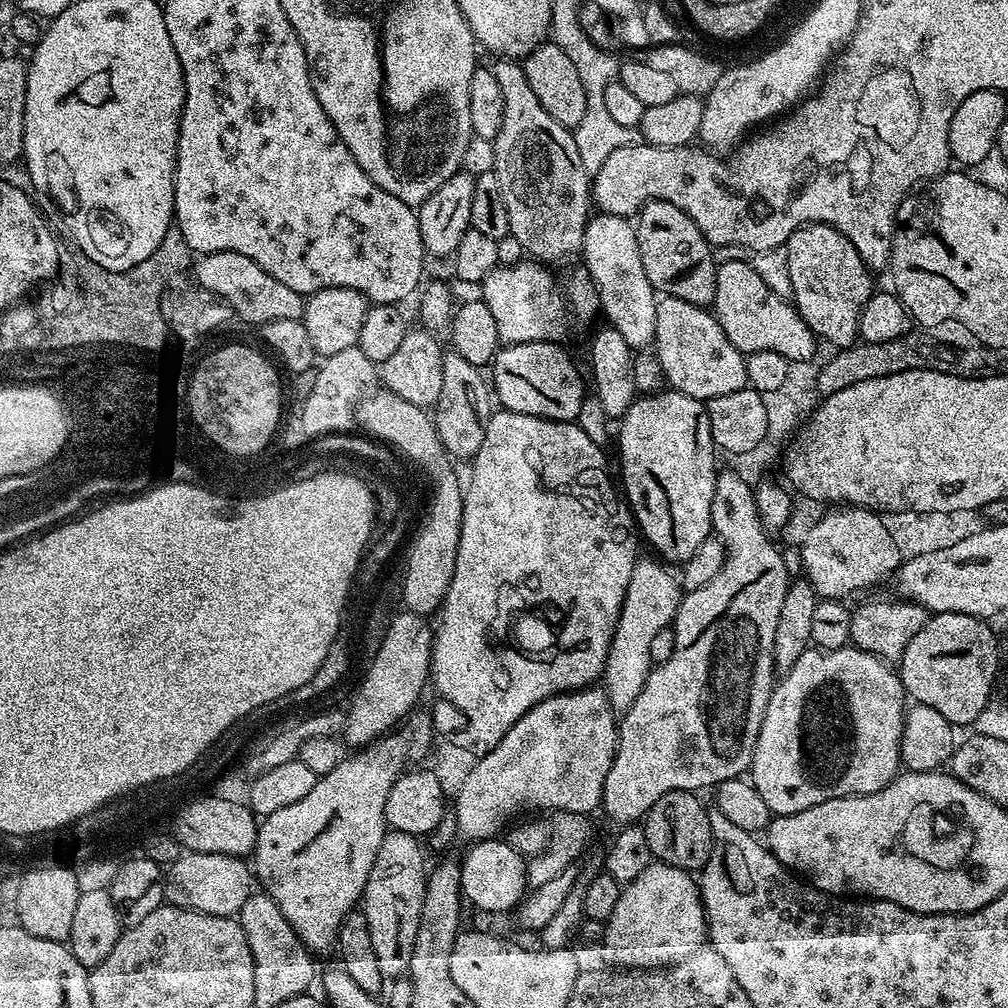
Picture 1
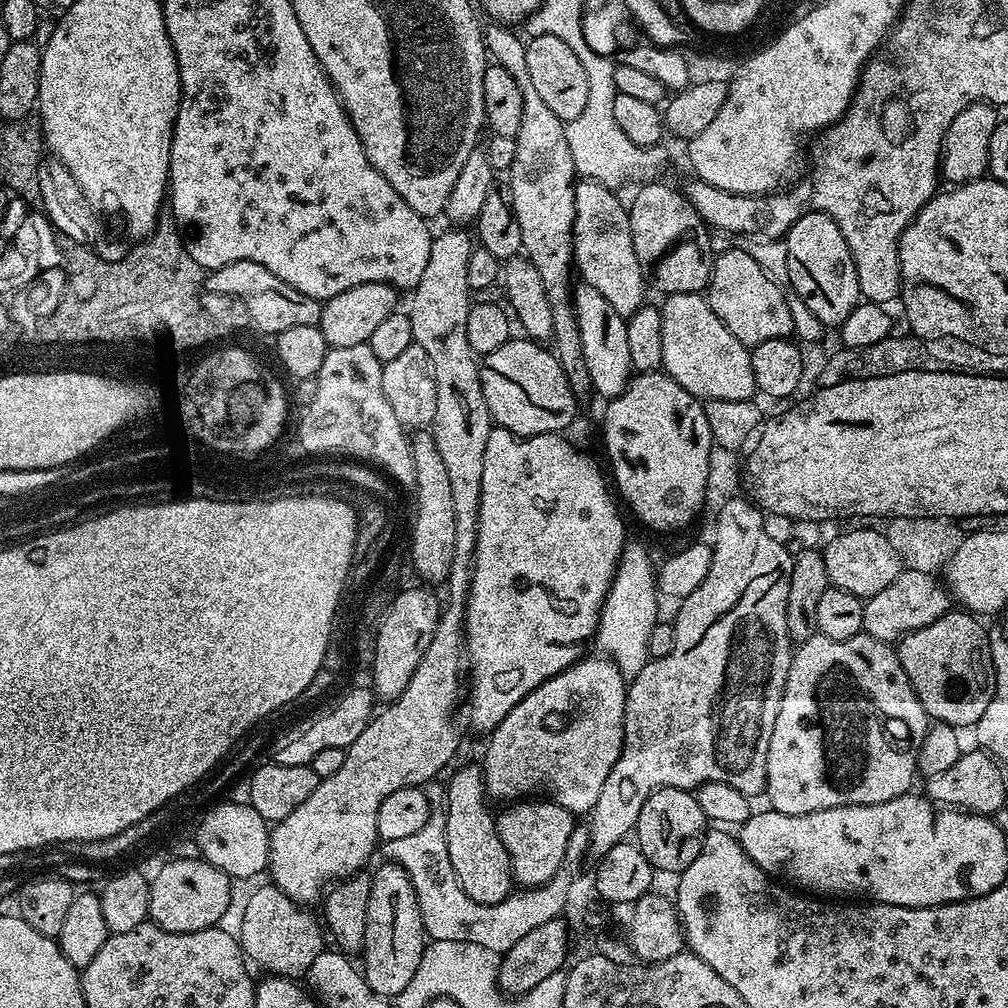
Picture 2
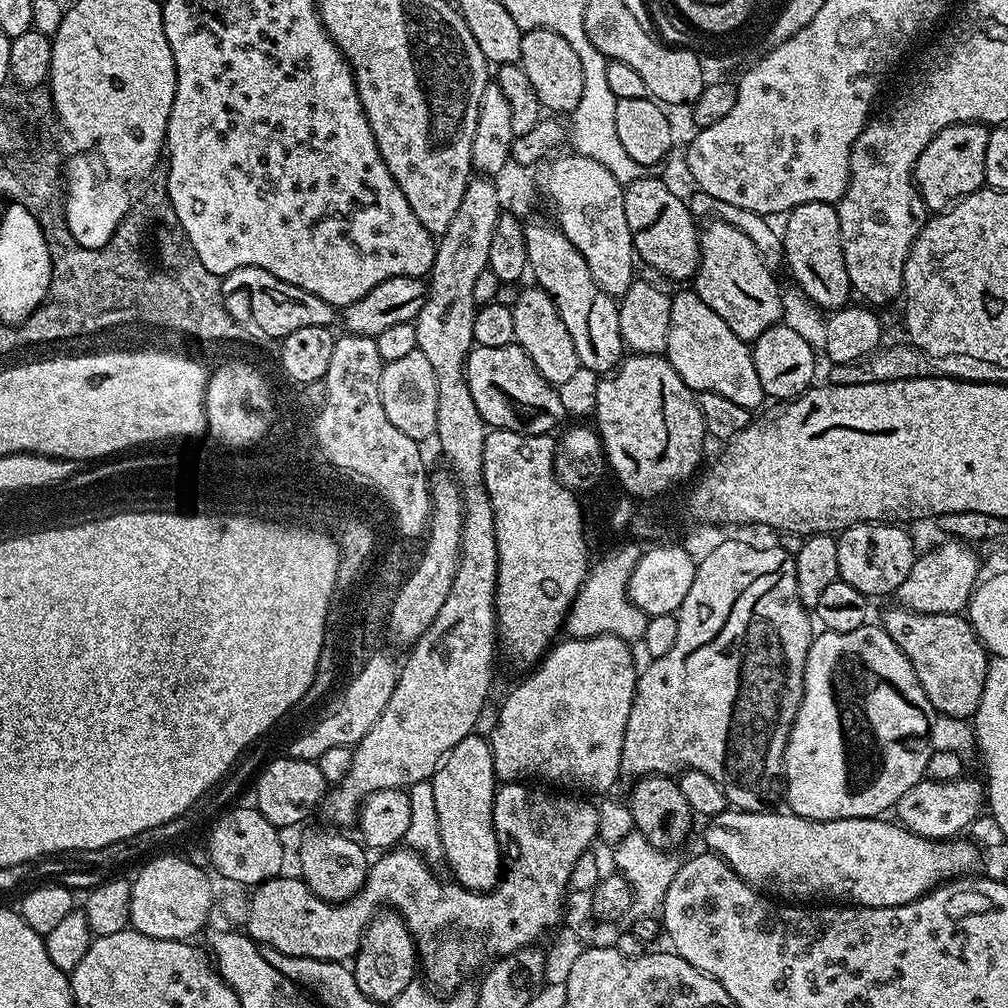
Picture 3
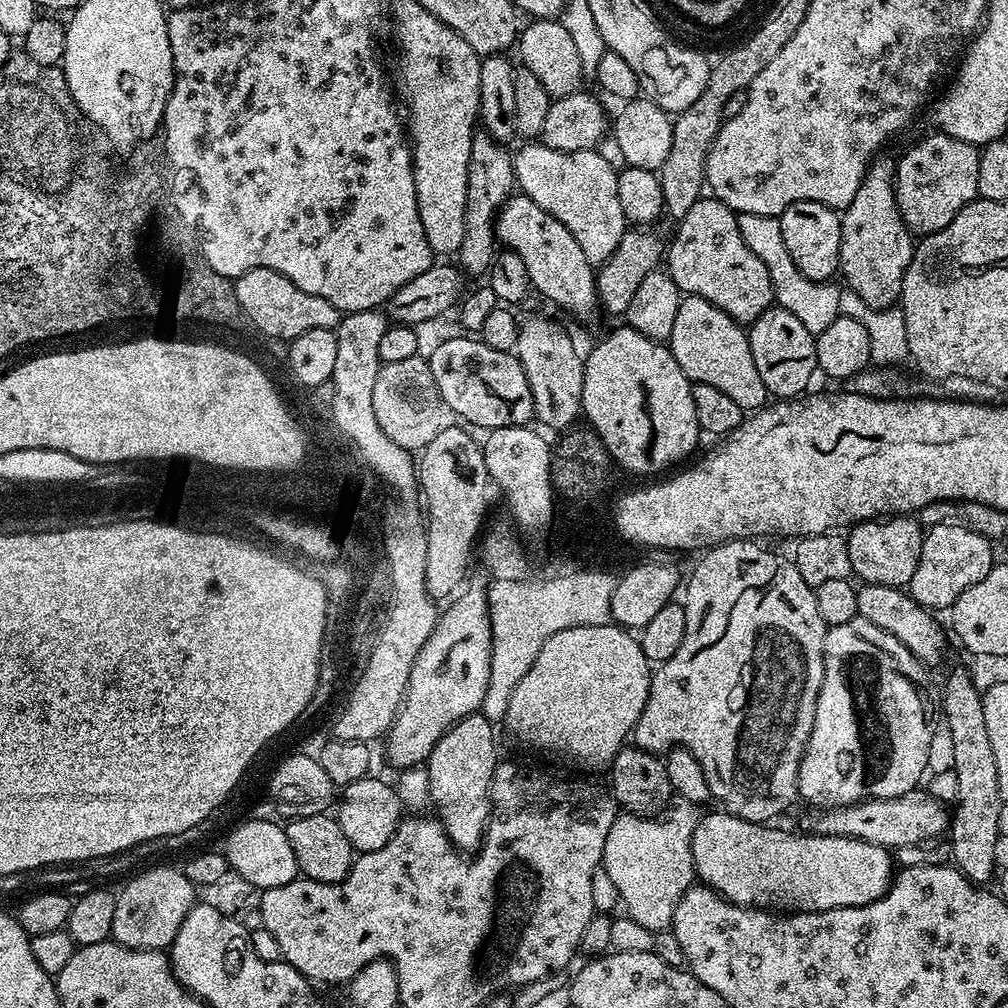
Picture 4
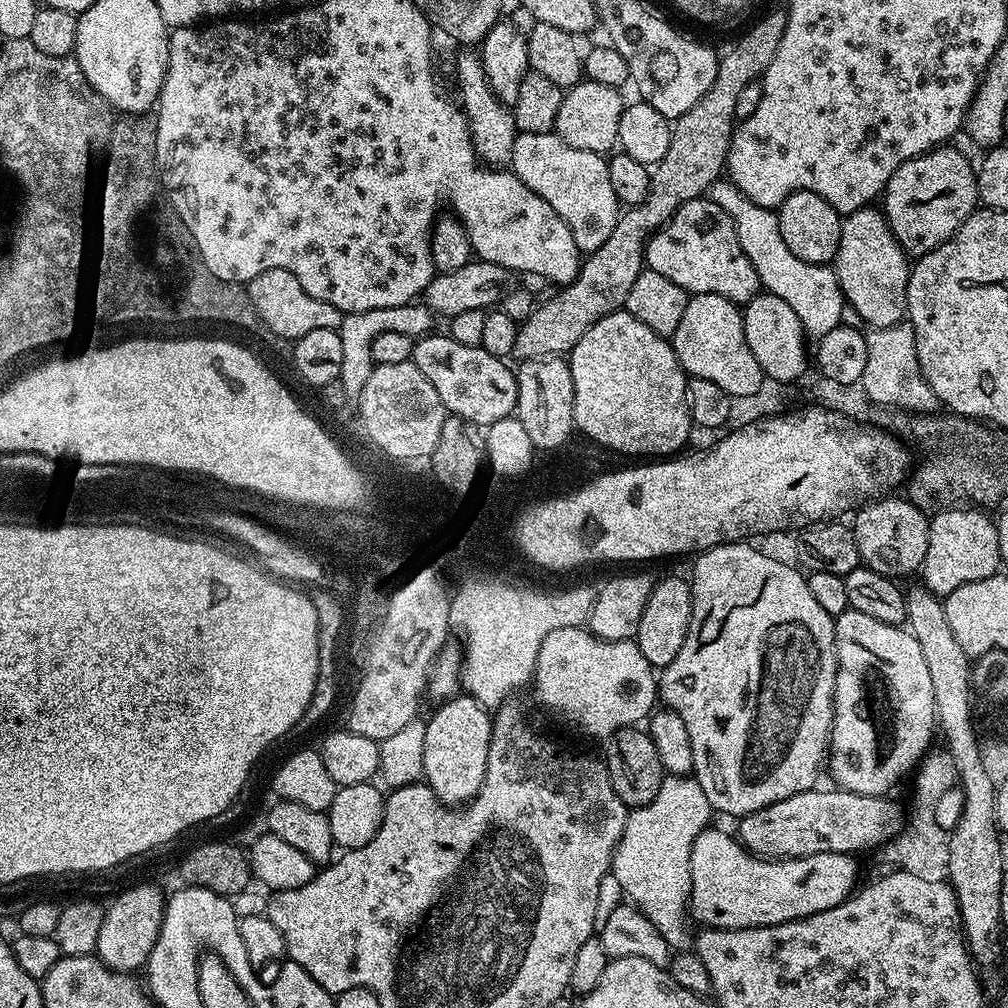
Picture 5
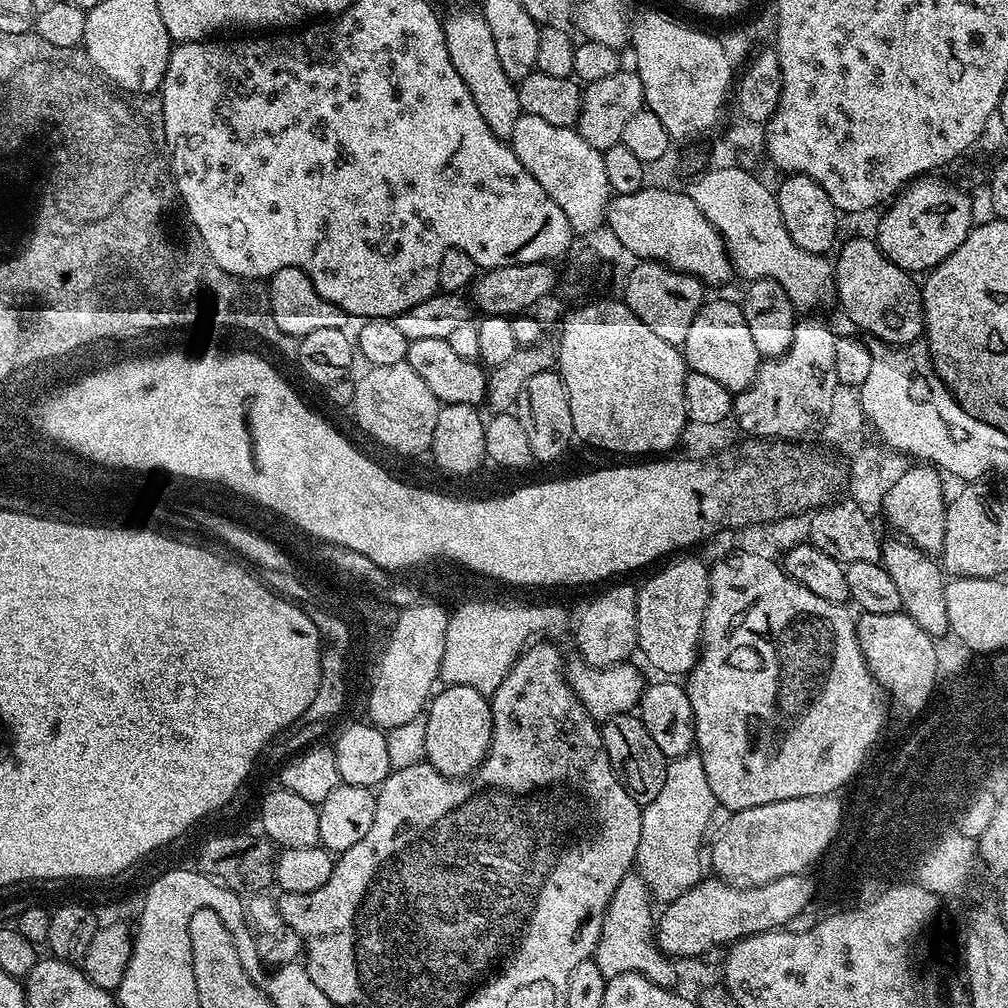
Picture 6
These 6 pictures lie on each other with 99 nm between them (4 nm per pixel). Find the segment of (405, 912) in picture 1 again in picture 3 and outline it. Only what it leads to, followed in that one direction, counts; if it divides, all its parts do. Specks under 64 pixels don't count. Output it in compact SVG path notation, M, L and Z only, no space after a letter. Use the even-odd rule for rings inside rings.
M377 911L360 939L360 948L355 954L351 969L358 982L358 990L362 990L366 998L376 1000L382 1006L391 1005L392 1000L398 998L402 990L406 990L406 986L413 984L418 976L416 942L412 939L408 923L400 917L399 912Z

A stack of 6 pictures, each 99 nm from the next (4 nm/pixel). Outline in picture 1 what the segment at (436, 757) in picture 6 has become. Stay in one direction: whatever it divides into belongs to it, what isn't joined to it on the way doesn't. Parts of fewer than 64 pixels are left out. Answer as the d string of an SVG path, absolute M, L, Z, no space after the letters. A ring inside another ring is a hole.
M504 838L478 840L465 854L460 865L460 891L463 899L484 912L508 912L524 900L529 891L528 865L525 857L514 850Z

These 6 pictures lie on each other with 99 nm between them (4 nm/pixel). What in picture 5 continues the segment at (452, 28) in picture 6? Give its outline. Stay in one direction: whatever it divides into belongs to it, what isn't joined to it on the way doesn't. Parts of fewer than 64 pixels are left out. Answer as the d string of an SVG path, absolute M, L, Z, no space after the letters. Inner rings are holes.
M460 50L456 56L456 84L460 87L458 103L468 119L468 129L472 135L472 145L477 157L488 166L508 166L512 163L514 142L518 129L509 105L503 104L488 84L486 70L480 61L479 51Z

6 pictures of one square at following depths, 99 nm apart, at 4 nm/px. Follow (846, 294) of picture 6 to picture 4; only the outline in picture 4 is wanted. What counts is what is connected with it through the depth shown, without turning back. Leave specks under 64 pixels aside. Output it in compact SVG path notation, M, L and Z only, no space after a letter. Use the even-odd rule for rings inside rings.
M877 158L868 167L868 173L862 178L862 186L858 186L858 194L854 194L854 202L843 209L842 223L840 225L840 266L839 275L844 275L843 283L866 302L871 308L891 308L899 301L902 290L902 278L910 266L914 236L909 231L903 216L900 213L899 204L896 201L895 182L896 177L895 159L883 160Z

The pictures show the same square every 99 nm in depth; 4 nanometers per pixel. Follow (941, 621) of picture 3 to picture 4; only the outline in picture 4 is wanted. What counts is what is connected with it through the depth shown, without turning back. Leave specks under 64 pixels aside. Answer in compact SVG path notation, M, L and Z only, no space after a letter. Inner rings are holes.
M861 583L856 588L857 610L864 619L874 622L886 634L894 634L902 646L914 653L921 664L933 666L944 656L944 628L935 620L933 613L922 607L904 588Z

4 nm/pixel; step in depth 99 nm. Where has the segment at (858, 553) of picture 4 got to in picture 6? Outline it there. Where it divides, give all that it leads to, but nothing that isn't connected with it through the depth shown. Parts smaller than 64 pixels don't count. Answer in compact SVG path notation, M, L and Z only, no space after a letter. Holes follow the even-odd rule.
M917 463L887 491L883 504L883 519L888 519L889 526L896 531L893 533L929 554L940 553L942 538L946 538L946 495L940 479L941 473L935 467Z

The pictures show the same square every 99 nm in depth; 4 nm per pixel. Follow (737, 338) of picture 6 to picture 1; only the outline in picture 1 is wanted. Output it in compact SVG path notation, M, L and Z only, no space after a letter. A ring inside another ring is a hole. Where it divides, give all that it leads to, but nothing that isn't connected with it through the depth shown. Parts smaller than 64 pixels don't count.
M661 295L657 299L654 351L658 362L662 362L667 387L695 400L706 402L718 398L718 394L730 394L747 385L745 353L739 352L730 338L726 338L708 308L682 302L682 298Z

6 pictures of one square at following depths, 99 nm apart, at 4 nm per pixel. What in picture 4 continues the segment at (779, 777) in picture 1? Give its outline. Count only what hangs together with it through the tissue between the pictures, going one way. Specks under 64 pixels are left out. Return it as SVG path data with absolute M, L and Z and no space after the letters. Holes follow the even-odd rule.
M857 614L852 620L842 622L841 625L829 627L826 634L826 646L824 647L824 677L822 686L818 690L818 706L814 710L814 726L810 730L810 738L806 742L806 750L800 759L798 770L798 786L796 791L801 801L813 804L816 810L830 808L845 808L848 804L859 804L861 800L885 800L886 798L898 798L898 794L906 794L917 787L920 779L925 779L928 772L927 754L930 749L931 736L934 734L938 721L938 700L932 697L932 688L928 685L929 669L921 664L918 657L894 634L886 634L874 622L864 619Z

